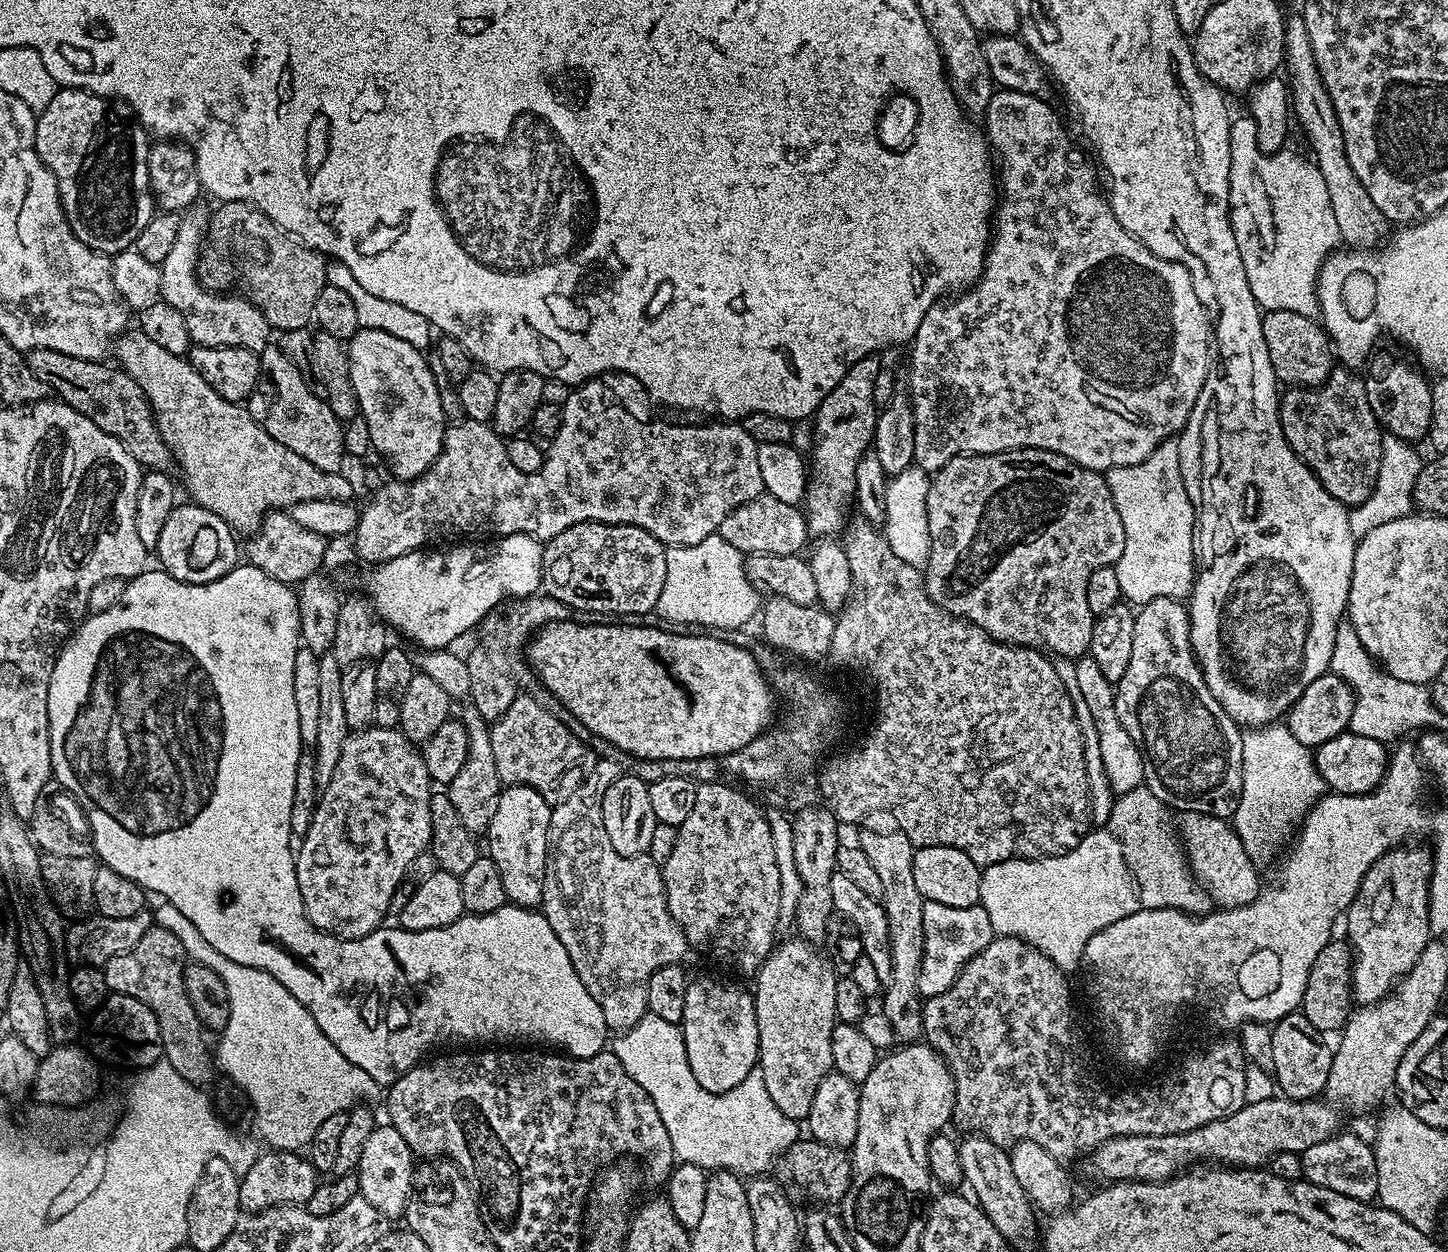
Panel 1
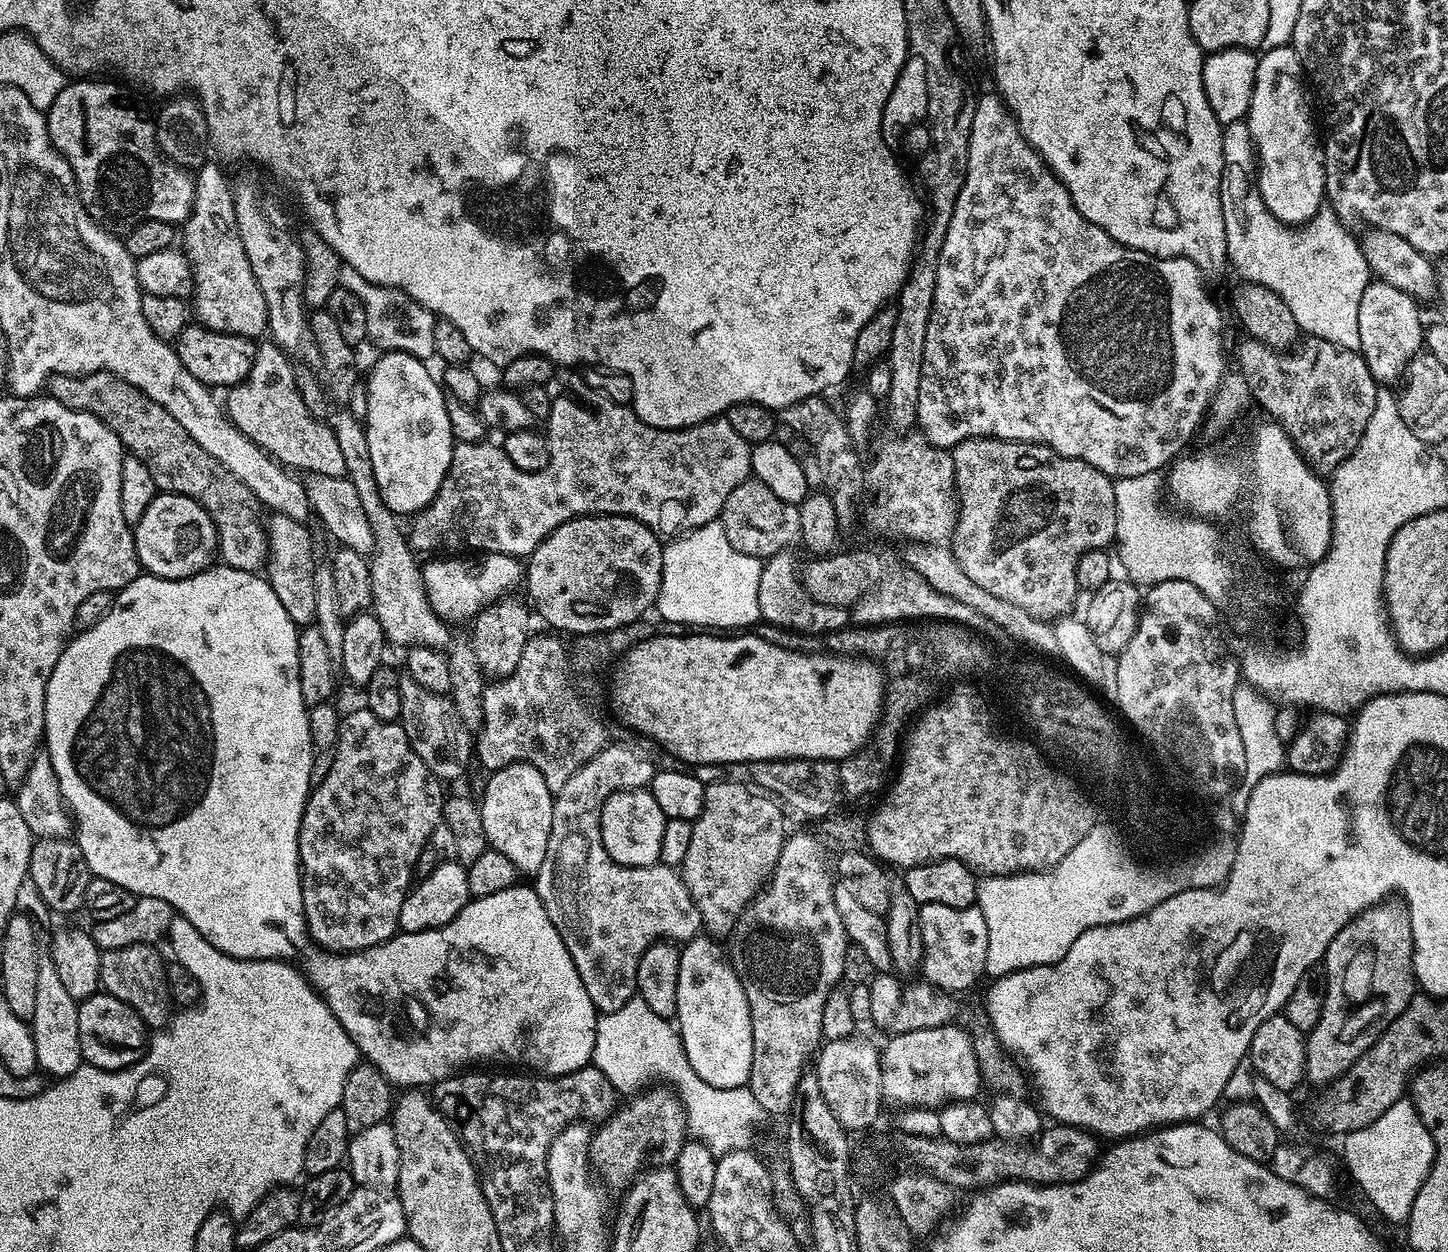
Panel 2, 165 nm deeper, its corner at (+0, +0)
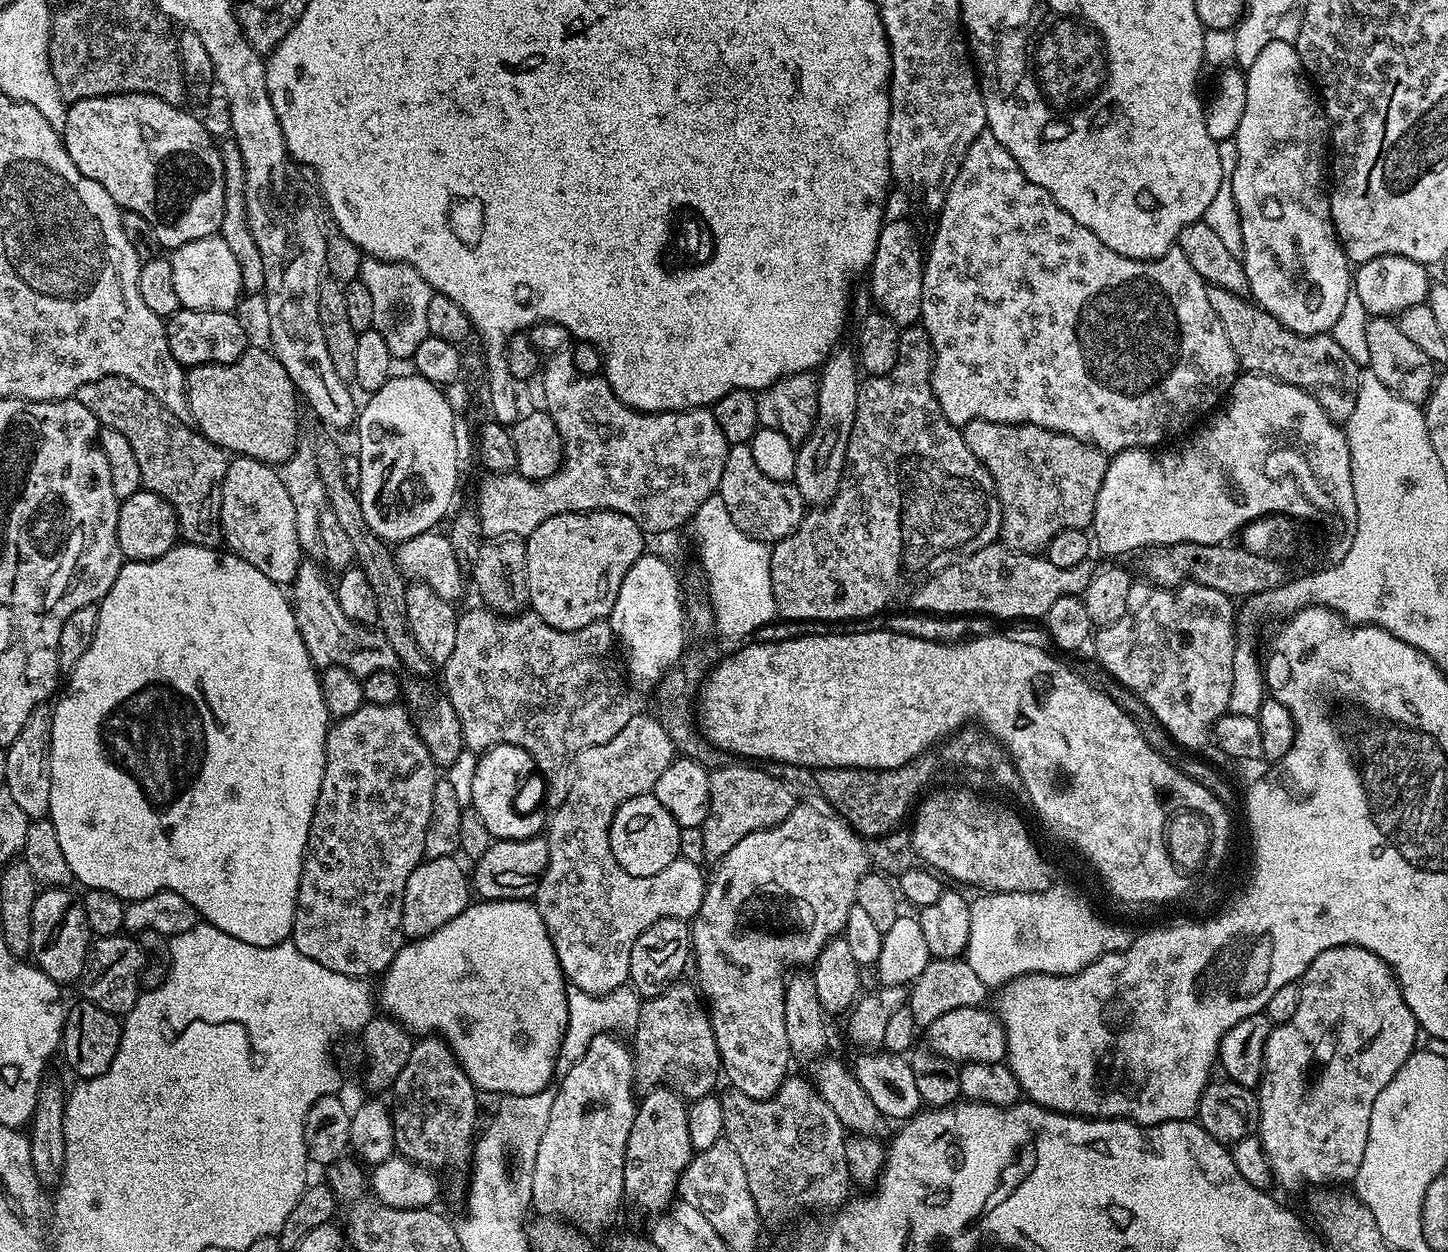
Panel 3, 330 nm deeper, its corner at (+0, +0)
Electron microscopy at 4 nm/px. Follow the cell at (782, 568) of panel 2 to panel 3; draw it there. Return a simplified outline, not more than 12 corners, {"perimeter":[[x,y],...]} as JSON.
{"perimeter":[[900,328],[844,476],[771,545],[776,611],[860,620],[997,543],[992,475]]}

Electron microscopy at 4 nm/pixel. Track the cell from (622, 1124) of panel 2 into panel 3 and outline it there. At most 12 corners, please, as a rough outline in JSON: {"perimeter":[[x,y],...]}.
{"perimeter":[[695,983],[641,1003],[636,1083],[691,1102],[722,1065]]}

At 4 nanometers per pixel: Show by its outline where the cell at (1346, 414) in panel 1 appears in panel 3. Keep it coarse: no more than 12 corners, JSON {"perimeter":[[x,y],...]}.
{"perimeter":[[1209,287],[1244,372],[1309,392],[1334,422],[1362,372],[1335,335],[1300,336]]}

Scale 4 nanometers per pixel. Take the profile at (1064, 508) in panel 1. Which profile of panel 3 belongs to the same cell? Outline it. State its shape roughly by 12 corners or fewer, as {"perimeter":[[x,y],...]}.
{"perimeter":[[971,420],[999,539],[1087,529],[1109,457],[1033,424]]}

